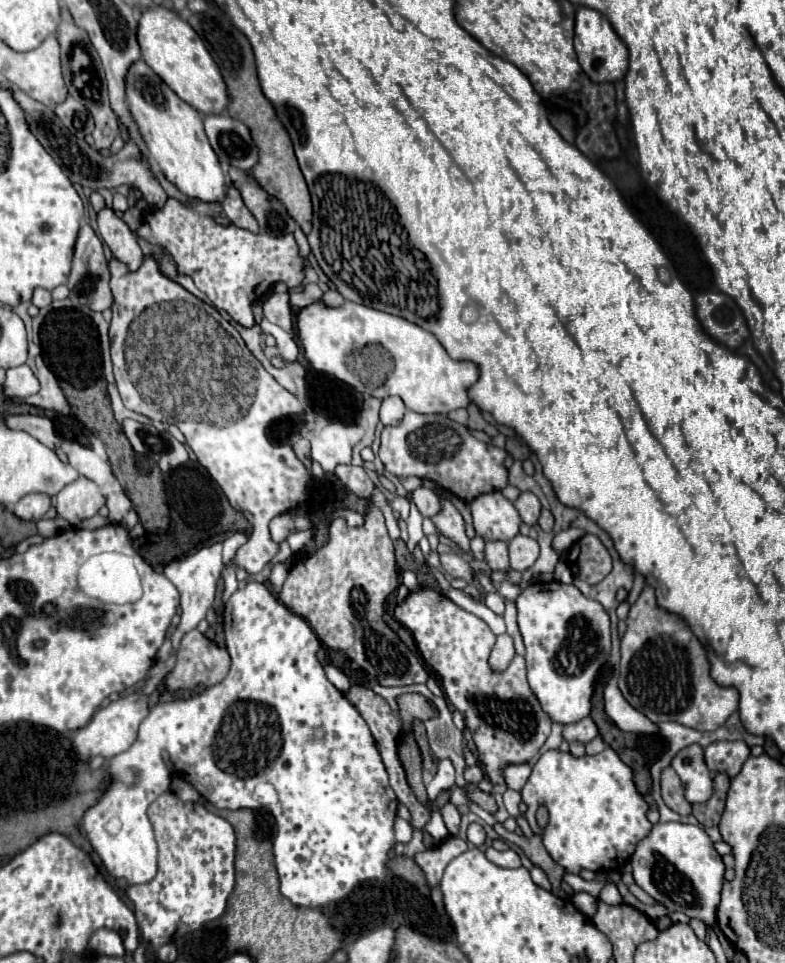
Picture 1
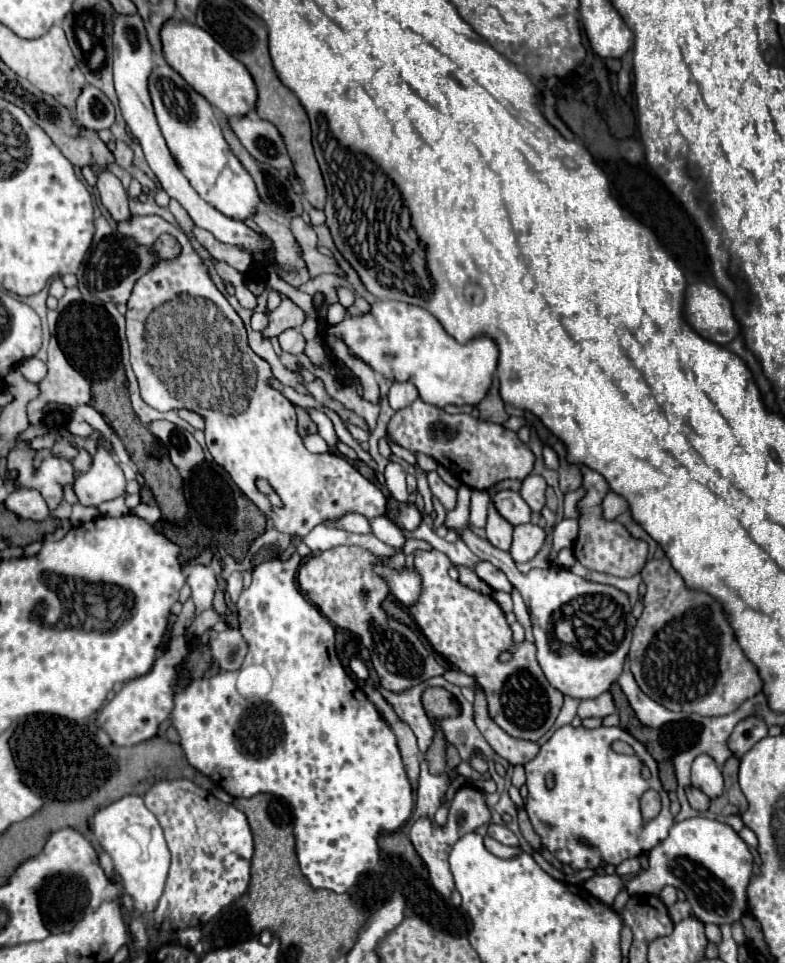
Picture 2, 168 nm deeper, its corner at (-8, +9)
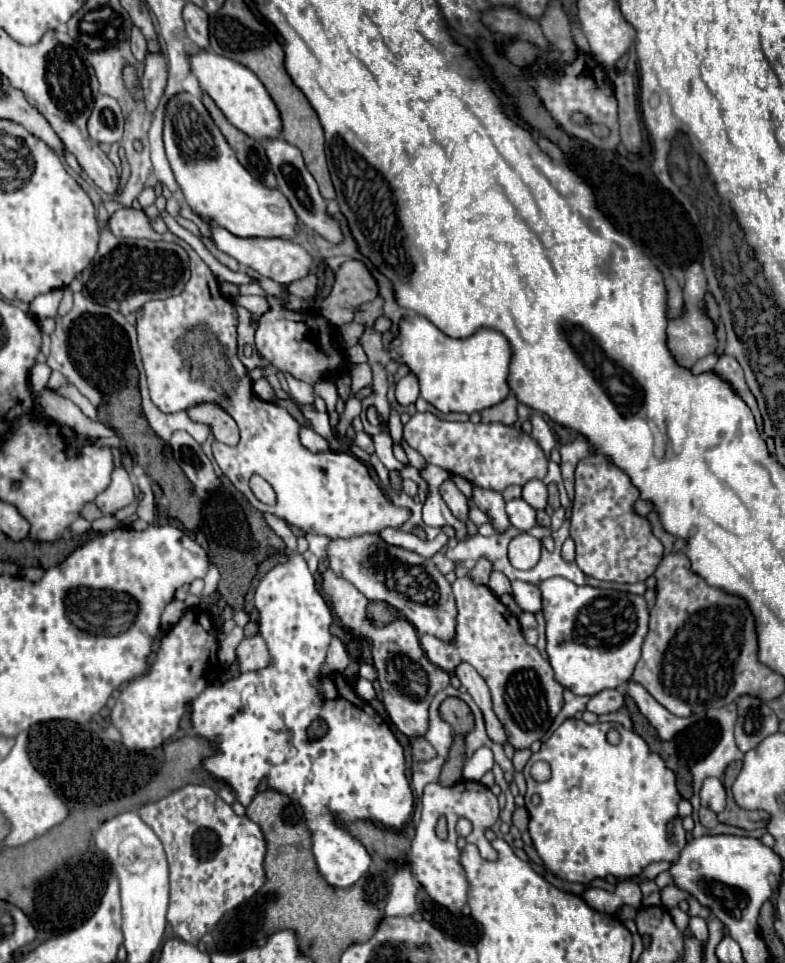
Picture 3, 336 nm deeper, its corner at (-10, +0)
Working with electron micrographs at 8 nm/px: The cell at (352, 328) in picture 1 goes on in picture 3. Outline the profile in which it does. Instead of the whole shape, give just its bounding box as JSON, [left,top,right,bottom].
[391,315,511,413]

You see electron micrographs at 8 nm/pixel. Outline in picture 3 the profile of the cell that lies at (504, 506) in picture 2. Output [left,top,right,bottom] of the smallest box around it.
[507,499,535,531]

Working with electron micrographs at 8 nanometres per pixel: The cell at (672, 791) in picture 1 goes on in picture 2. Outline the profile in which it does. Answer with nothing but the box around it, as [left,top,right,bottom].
[685,786,709,812]

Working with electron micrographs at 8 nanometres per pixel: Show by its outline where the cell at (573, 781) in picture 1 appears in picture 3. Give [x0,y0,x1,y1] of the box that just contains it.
[523,719,687,885]

